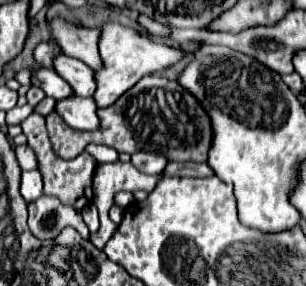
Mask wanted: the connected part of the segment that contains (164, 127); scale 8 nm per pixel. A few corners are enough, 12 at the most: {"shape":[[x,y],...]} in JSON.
{"shape":[[148,75],[96,131],[50,113],[62,159],[100,143],[118,153],[206,161],[212,141],[202,105],[176,81]]}

